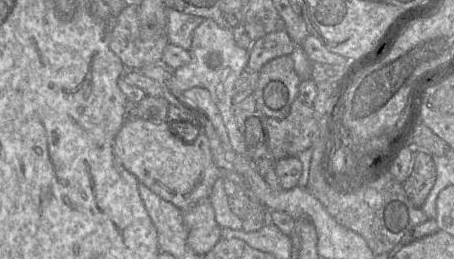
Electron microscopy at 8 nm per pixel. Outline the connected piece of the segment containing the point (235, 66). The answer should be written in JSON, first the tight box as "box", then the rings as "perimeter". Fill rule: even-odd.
{"box":[174,19,248,155],"perimeter":[[[205,19],[193,32],[189,52],[190,61],[174,70],[176,89],[181,92],[193,87],[208,89],[221,113],[233,149],[240,155],[246,155],[245,141],[234,118],[233,96],[235,82],[247,67],[248,51],[237,46],[232,30],[220,27],[212,19]]]}

